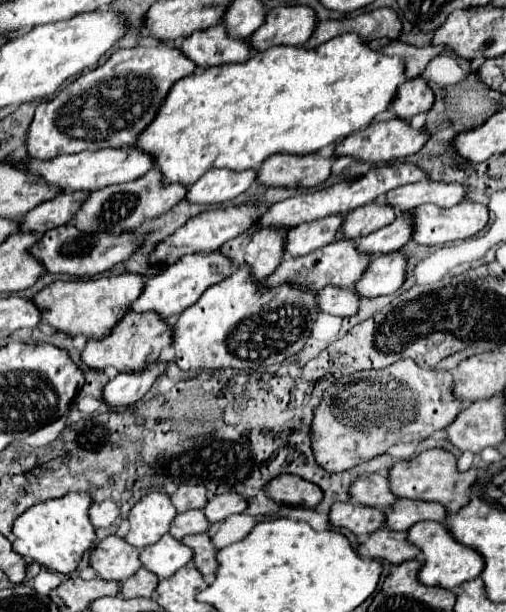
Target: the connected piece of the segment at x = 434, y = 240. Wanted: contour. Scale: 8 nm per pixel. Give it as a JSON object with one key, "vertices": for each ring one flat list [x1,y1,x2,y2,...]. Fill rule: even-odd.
{"vertices":[[461,202,461,206,439,208,433,204,413,210,413,240,419,244,445,244,479,234,487,220,489,208,477,202]]}

